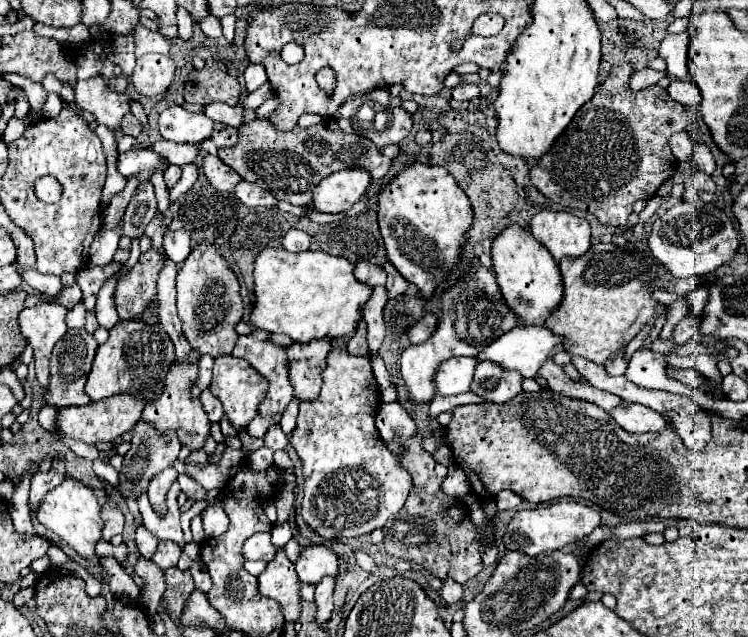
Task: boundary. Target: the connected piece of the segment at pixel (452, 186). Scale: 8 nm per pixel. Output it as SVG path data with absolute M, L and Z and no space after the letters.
M415 163L405 167L399 177L381 191L377 213L387 259L409 283L419 287L425 299L431 299L435 289L461 261L461 251L473 225L473 207L469 197L445 167Z

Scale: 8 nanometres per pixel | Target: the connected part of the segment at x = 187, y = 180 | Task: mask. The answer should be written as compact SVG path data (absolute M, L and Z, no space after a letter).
M195 163L183 165L183 175L181 175L181 179L179 179L177 185L171 187L171 191L169 191L169 201L173 203L173 201L177 201L183 193L187 193L187 191L193 187L193 183L197 181L197 177L199 177L199 167L197 167Z

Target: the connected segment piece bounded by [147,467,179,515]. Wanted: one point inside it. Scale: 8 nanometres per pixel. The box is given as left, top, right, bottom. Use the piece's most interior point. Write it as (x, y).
(160, 483)

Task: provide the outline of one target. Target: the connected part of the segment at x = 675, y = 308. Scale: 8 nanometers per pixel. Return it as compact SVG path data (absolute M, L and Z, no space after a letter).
M679 299L677 303L669 305L669 317L667 317L667 321L665 321L663 331L661 331L661 335L659 335L659 337L661 337L663 341L671 339L675 325L677 325L685 315L687 315L687 301L685 301L685 299Z

